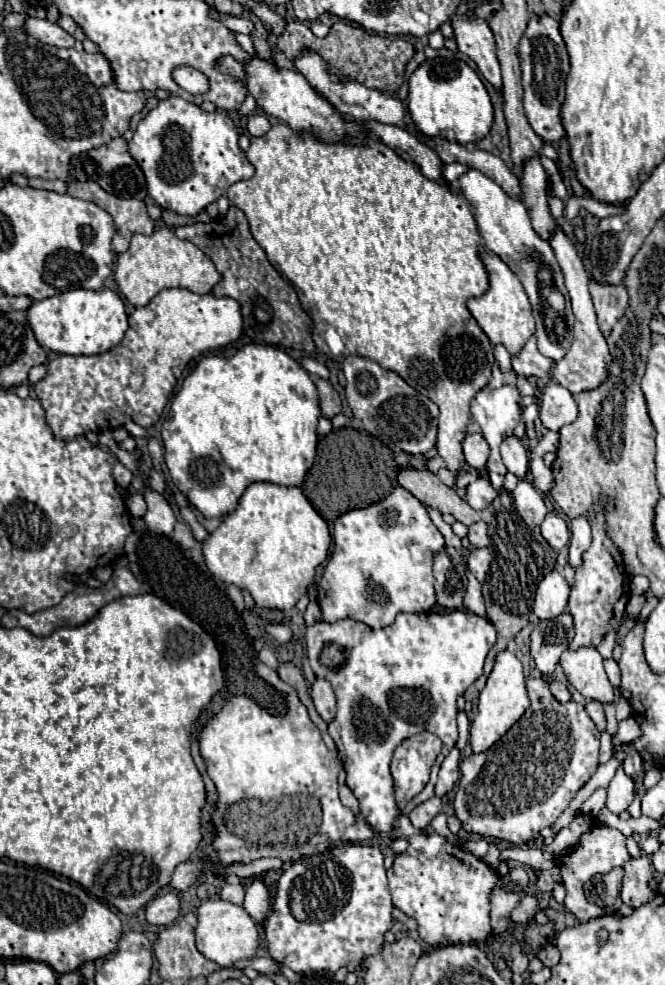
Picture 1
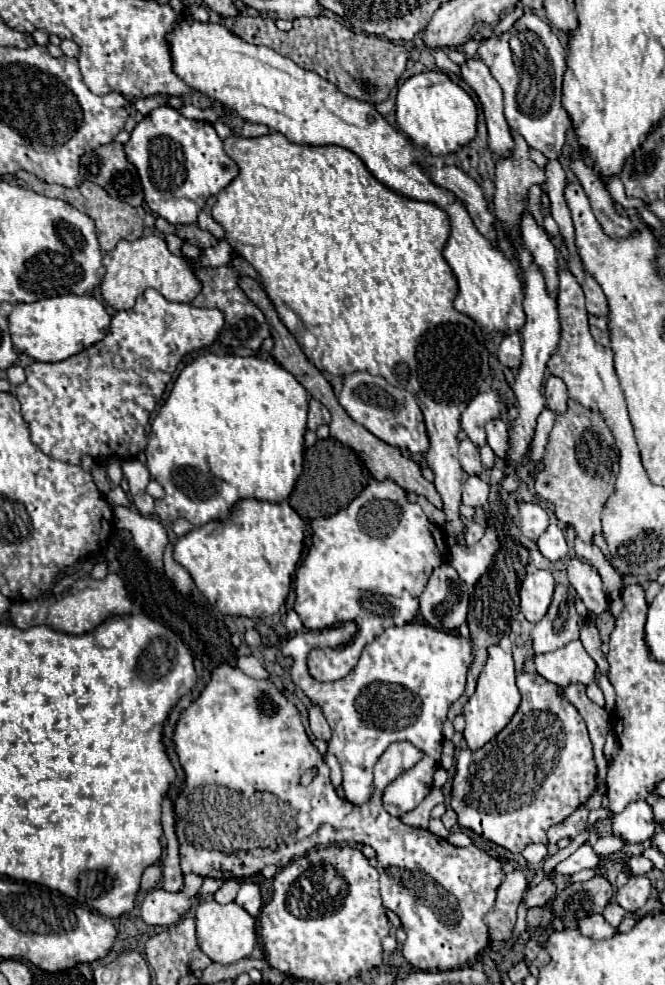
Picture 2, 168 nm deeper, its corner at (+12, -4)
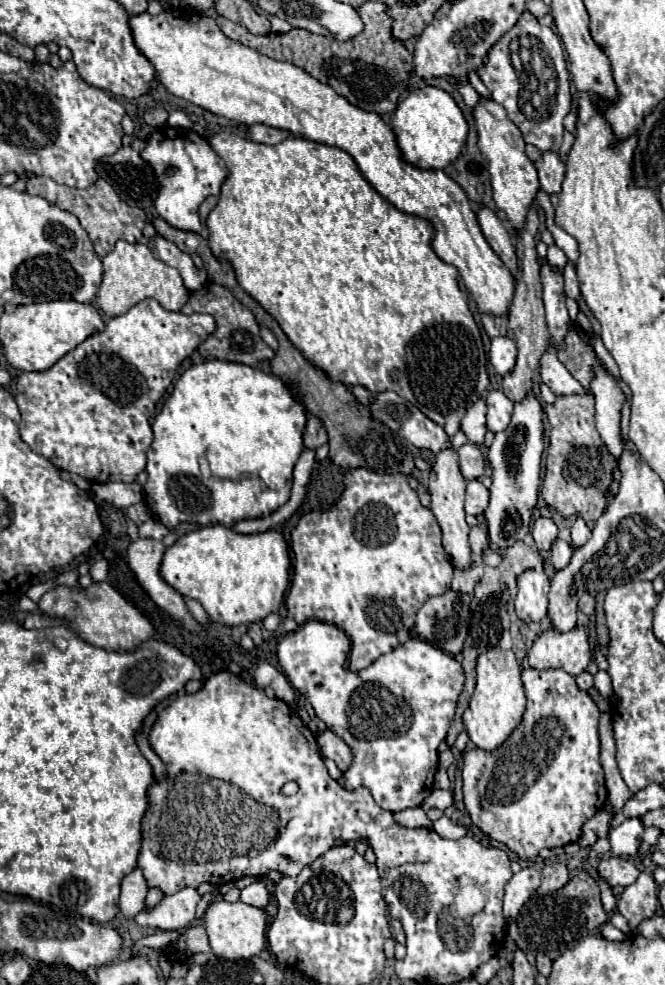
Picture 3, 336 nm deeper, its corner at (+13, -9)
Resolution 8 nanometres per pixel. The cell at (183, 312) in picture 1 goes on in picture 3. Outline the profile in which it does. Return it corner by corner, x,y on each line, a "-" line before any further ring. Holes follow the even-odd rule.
144,299
138,305
134,305
126,315
114,317
108,321
106,329
100,333
90,335
86,341
82,341
76,349
72,349
70,353
66,353
56,365
52,365
48,371
42,373
22,373
16,381
16,403
20,407
22,413
22,421
20,421
20,439
38,455
46,457
50,463
54,463
58,469
70,471
70,473
78,473
84,479
92,481
92,483
108,483
108,481
122,481
122,483
134,483
136,475
146,467
146,451
152,443
152,427
150,427
150,415
156,411
156,403
162,399
162,395
166,393
168,385
174,381
174,375
180,367
180,363
216,329
216,321
212,319
212,315
184,315
184,313
168,313
160,307
158,301
154,299

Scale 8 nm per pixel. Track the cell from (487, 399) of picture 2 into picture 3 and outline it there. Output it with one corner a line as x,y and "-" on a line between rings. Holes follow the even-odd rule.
478,399
464,415
462,419
462,431
466,433
470,443
482,445
484,443
484,435
486,435
486,403
482,399

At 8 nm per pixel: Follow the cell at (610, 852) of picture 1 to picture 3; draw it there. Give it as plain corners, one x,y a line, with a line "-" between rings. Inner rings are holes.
612,923
602,925
602,927
600,927
600,935
602,935
604,939
608,939
608,941
624,941
624,939
626,939
626,935
624,935
620,929
612,927

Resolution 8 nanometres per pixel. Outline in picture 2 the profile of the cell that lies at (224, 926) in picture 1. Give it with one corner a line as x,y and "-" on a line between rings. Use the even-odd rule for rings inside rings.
207,898
197,906
197,942
203,954
207,954
213,962
219,964
233,964
239,962
241,958
247,958
255,944
257,944
257,934
255,934
255,918
249,916
241,906
235,902
231,904
217,904
215,900

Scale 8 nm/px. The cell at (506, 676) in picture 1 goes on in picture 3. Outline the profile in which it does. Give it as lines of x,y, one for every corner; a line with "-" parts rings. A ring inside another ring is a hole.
494,647
478,657
476,673
478,673
476,691
470,699
468,711
464,713
464,725
466,725
466,731
476,747
494,751
520,725
522,713
526,709
524,683
520,679
520,665
512,651

